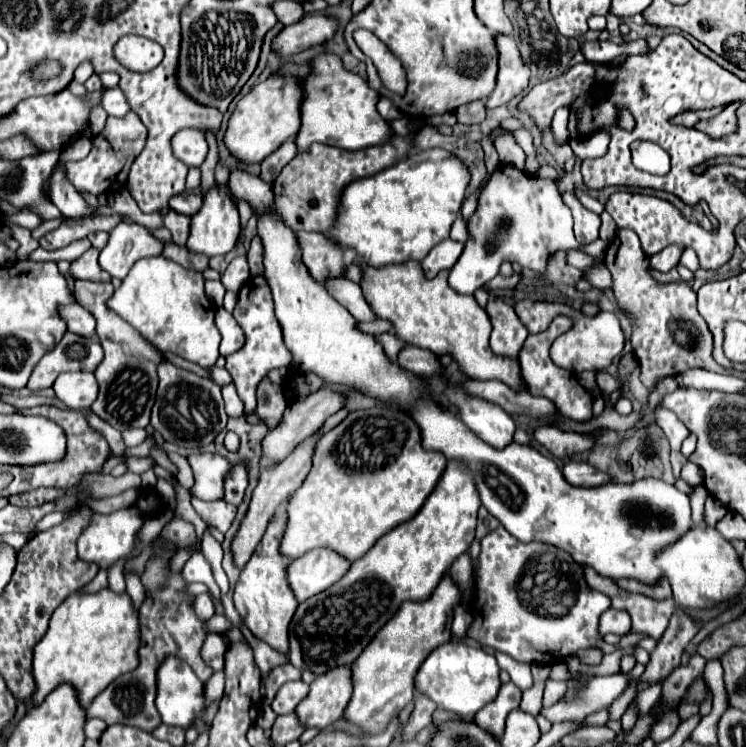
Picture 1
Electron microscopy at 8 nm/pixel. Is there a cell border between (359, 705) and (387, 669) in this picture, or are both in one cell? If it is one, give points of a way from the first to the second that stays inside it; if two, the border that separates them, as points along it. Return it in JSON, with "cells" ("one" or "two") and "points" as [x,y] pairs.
{"cells":"one","points":[[367,686]]}

